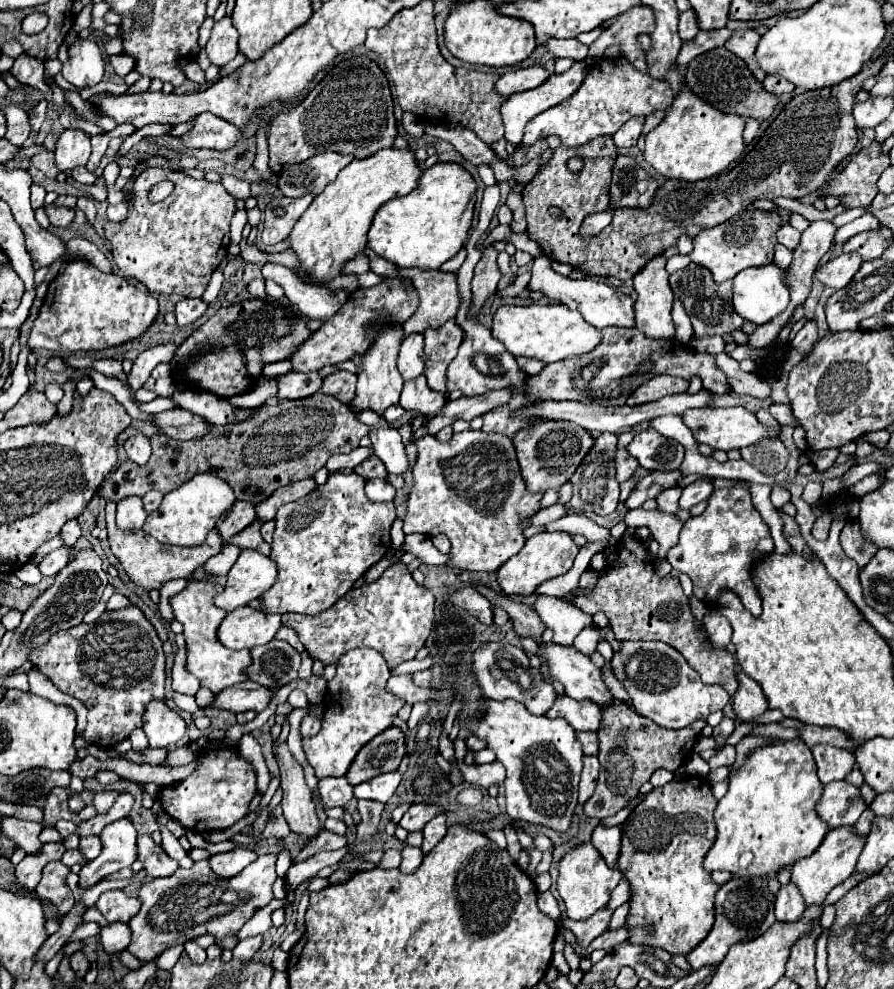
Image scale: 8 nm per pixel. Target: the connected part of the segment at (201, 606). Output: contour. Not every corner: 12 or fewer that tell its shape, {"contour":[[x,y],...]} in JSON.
{"contour":[[213,581],[169,599],[187,643],[185,669],[213,693],[247,681],[249,651],[217,639],[225,611]]}

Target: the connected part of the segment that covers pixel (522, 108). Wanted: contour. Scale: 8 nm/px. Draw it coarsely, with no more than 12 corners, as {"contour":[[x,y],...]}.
{"contour":[[573,63],[539,89],[511,95],[501,107],[507,141],[519,145],[523,127],[567,101],[589,65]]}

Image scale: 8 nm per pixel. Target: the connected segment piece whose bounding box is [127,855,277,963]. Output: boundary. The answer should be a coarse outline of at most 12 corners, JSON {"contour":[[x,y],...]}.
{"contour":[[277,855],[233,879],[209,863],[145,883],[127,951],[235,933],[275,899]]}

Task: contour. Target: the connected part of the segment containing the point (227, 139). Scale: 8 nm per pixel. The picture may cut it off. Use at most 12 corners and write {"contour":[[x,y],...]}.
{"contour":[[201,113],[181,137],[189,149],[229,149],[239,129]]}

